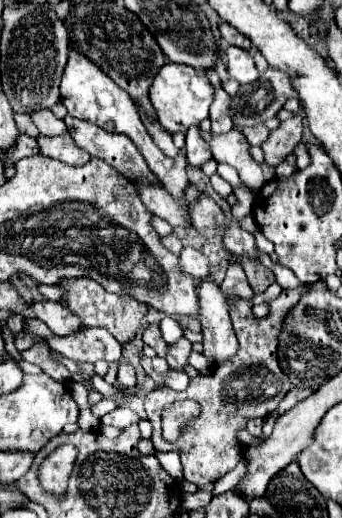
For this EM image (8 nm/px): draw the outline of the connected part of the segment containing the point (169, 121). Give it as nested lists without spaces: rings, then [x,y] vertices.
[[[166,63],[158,71],[158,77],[154,77],[154,83],[150,85],[150,101],[156,109],[160,125],[166,131],[186,133],[188,127],[200,125],[200,121],[208,119],[208,111],[214,101],[214,87],[202,71],[180,63]]]

